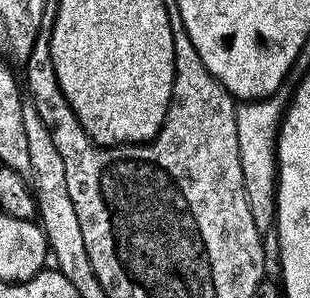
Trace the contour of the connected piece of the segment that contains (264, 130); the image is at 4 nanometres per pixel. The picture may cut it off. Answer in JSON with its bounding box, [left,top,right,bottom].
[236,91,289,231]

